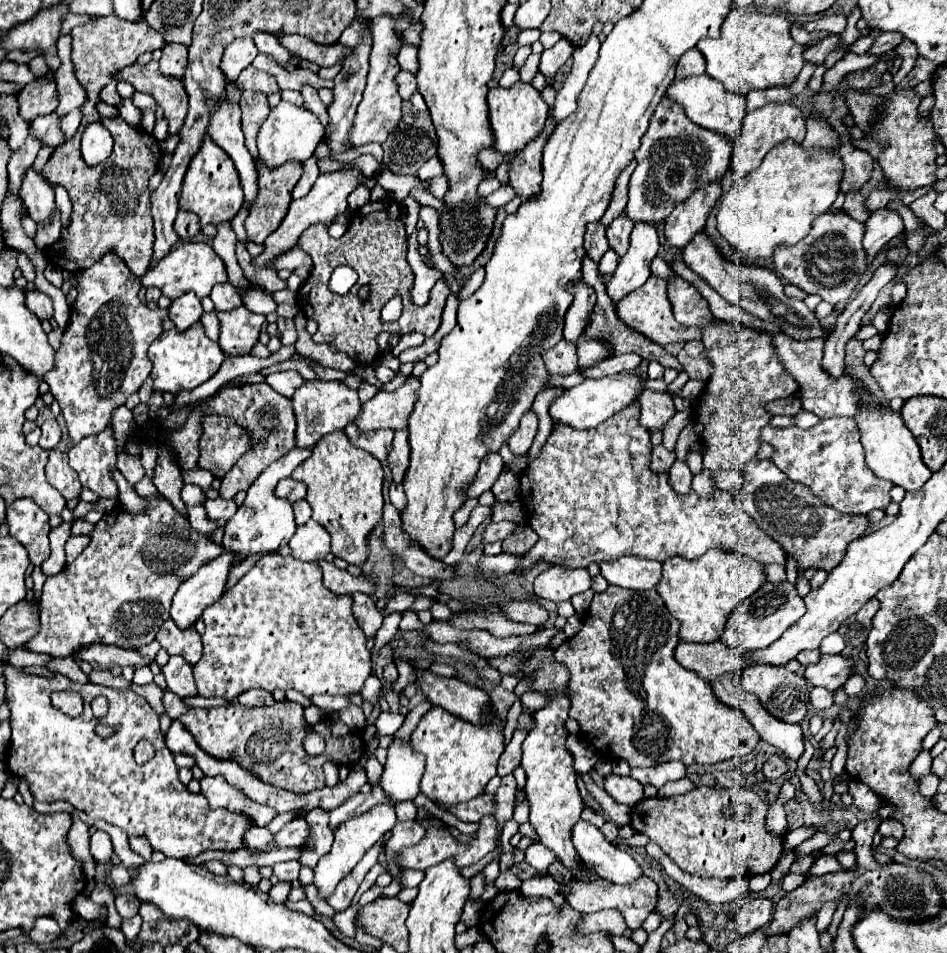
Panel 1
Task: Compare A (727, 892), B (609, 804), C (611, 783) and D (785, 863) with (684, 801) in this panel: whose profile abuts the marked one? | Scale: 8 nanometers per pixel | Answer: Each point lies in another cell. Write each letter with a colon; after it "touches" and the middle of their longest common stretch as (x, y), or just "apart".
A: touches (692, 873)
B: touches (630, 815)
C: touches (638, 803)
D: touches (777, 862)

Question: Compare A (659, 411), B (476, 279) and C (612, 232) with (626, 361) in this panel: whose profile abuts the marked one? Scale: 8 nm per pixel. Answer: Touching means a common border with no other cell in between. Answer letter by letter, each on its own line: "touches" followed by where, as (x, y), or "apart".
A: apart
B: apart
C: apart

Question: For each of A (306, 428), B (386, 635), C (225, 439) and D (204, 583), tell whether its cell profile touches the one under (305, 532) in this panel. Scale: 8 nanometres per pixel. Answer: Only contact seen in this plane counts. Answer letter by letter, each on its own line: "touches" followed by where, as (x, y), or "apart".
A: apart
B: apart
C: apart
D: apart

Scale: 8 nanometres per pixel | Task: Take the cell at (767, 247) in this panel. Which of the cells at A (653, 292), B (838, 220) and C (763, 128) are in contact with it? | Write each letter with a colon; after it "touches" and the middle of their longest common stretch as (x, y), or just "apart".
A: apart
B: touches (800, 239)
C: touches (767, 153)

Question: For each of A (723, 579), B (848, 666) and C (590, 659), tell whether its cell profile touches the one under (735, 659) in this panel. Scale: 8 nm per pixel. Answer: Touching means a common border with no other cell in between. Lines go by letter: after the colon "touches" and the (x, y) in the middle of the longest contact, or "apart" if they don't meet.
A: touches (700, 642)
B: apart
C: touches (686, 667)

